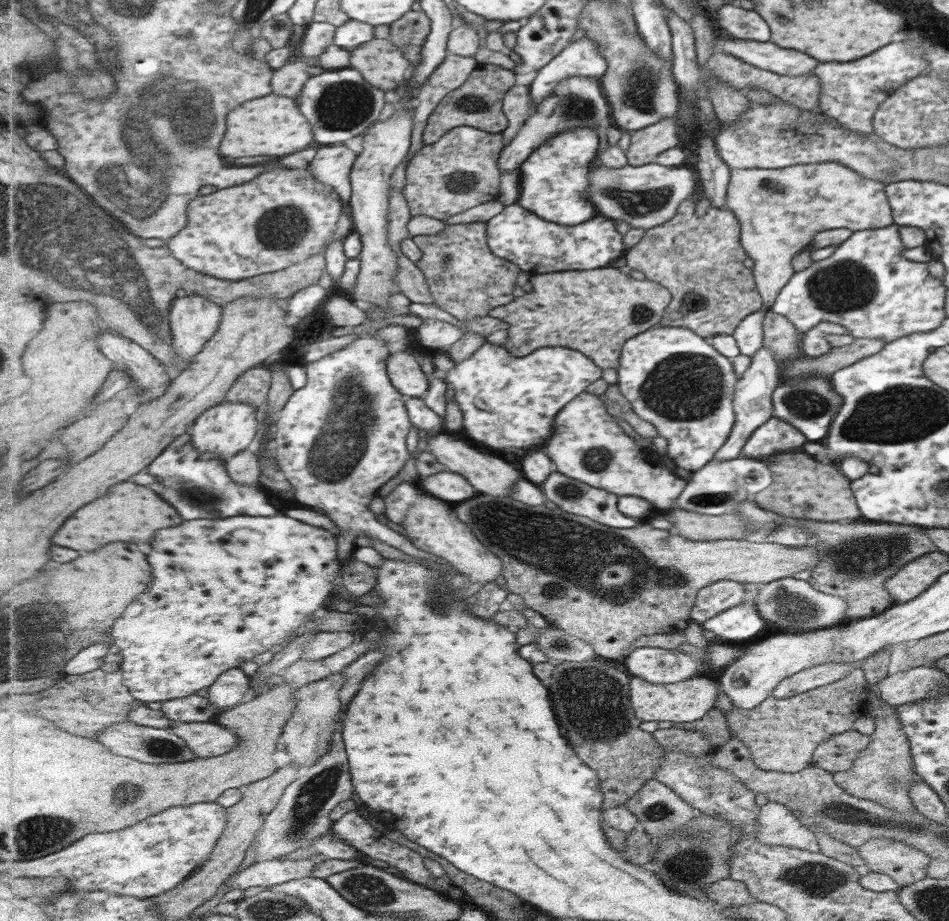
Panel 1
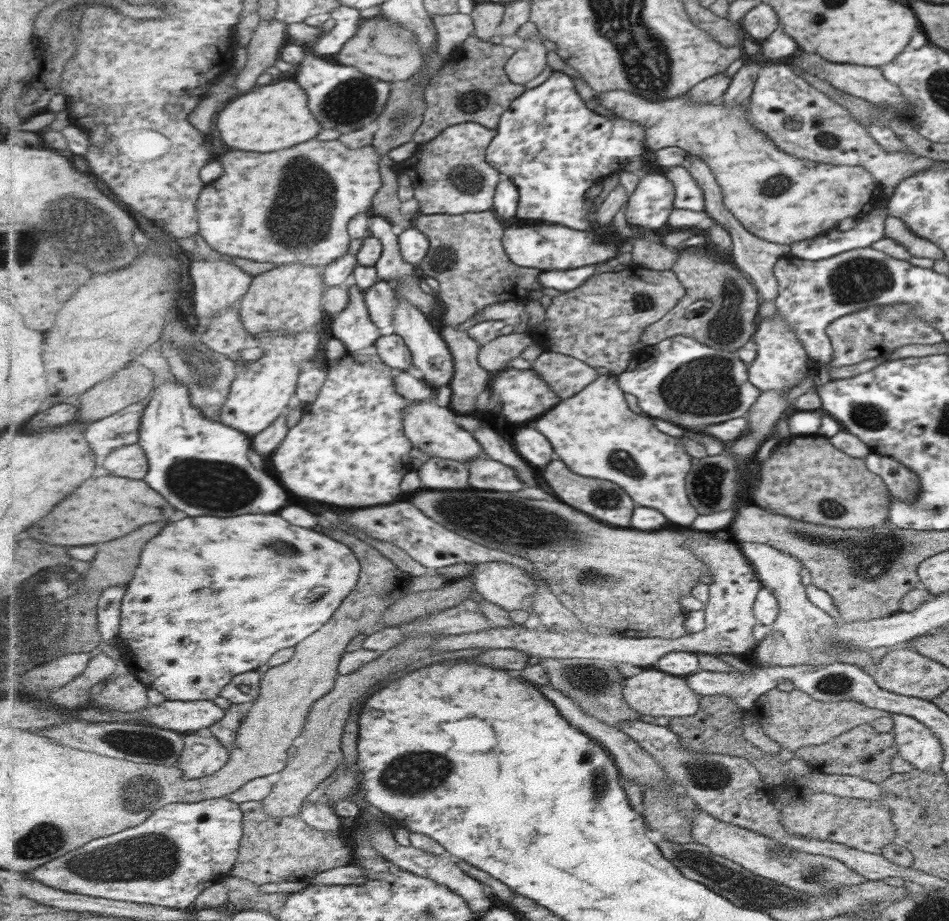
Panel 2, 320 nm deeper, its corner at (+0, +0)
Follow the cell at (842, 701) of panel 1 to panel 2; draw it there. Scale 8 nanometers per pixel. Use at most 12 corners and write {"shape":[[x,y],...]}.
{"shape":[[775,687],[751,708],[765,734],[793,752],[875,718],[854,700],[821,702]]}

